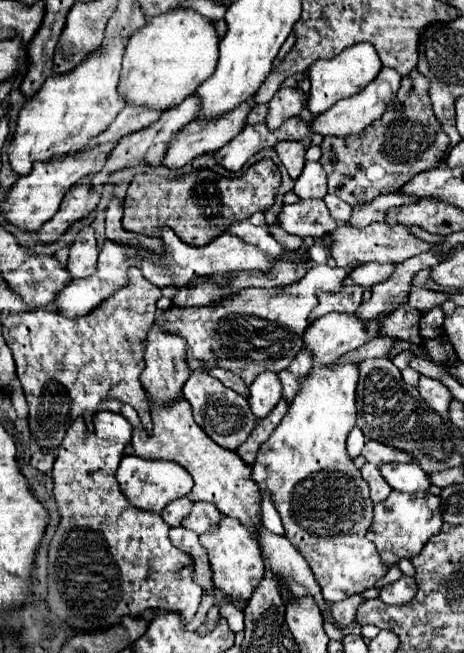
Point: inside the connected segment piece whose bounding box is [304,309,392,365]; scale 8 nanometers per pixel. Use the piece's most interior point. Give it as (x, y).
(329, 337)

